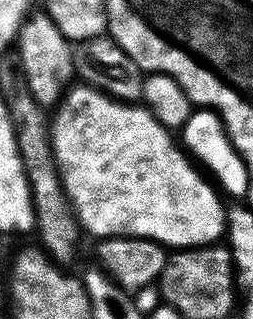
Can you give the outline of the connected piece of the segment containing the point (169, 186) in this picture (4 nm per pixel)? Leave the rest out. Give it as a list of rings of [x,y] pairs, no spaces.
[[[86,85],[78,86],[79,87],[72,86],[70,90],[64,94],[61,102],[58,104],[57,110],[54,112],[56,115],[53,115],[53,118],[50,120],[50,125],[51,148],[55,154],[55,164],[59,166],[59,177],[63,181],[64,189],[67,190],[67,198],[71,200],[71,206],[75,209],[75,218],[79,220],[80,228],[82,228],[86,234],[88,231],[89,234],[95,235],[94,237],[98,237],[99,239],[109,239],[112,235],[132,235],[133,237],[141,237],[142,239],[152,239],[171,249],[190,249],[192,247],[214,244],[216,240],[218,240],[215,238],[217,238],[219,234],[222,236],[225,231],[224,204],[219,204],[219,199],[215,196],[216,188],[212,186],[210,182],[207,184],[206,181],[191,168],[192,160],[184,154],[180,144],[176,142],[176,140],[176,144],[171,140],[174,139],[172,132],[168,131],[166,127],[162,127],[153,117],[153,113],[149,113],[146,107],[142,105],[118,102],[107,96],[104,91],[98,91],[96,87]]]

